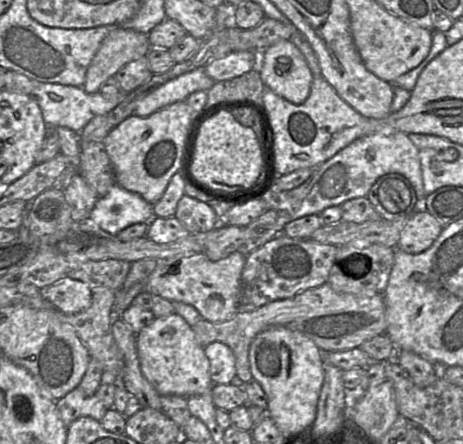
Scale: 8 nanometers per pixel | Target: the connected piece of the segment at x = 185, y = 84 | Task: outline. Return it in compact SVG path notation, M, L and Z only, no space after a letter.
M204 67L184 73L157 87L138 102L134 115L147 117L173 103L184 101L196 91L208 91L215 81L210 78Z

